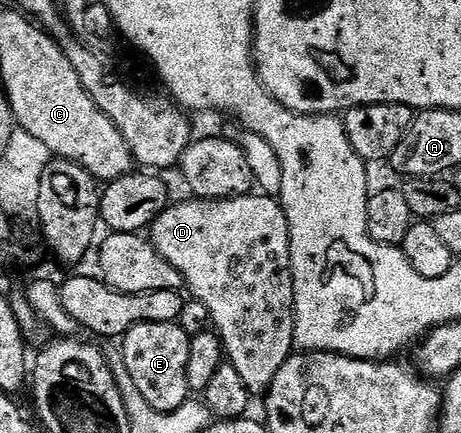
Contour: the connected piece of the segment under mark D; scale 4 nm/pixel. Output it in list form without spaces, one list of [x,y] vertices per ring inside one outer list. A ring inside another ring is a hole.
[[[255,196],[230,197],[229,199],[221,199],[220,201],[186,199],[187,201],[181,202],[180,205],[175,205],[175,203],[168,204],[163,214],[149,226],[149,240],[162,257],[169,259],[169,263],[173,263],[173,267],[177,267],[177,271],[181,271],[186,292],[194,300],[205,303],[205,307],[209,307],[211,325],[214,332],[219,335],[219,342],[223,344],[223,356],[226,364],[236,369],[237,375],[241,375],[245,387],[252,395],[263,395],[266,394],[268,387],[273,383],[277,371],[281,371],[281,367],[285,367],[285,363],[292,357],[293,350],[295,349],[295,288],[293,287],[293,279],[291,278],[289,223],[287,222],[287,216],[282,204],[274,196],[271,196],[272,198]]]

